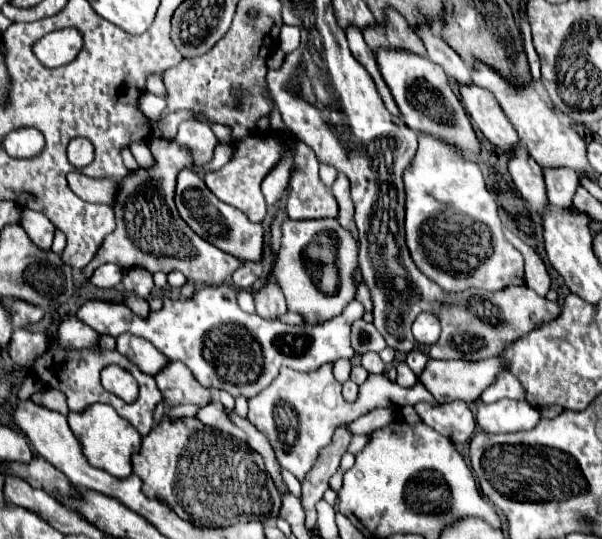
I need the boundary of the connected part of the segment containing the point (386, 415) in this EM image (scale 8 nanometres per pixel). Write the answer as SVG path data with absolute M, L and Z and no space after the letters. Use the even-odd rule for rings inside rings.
M379 408L349 423L348 427L353 435L369 434L388 425L394 419L395 412L392 409Z

